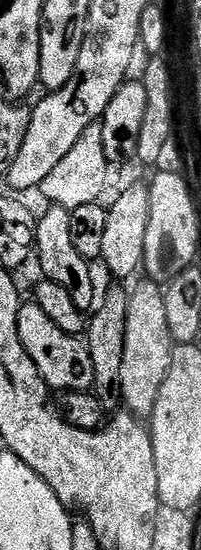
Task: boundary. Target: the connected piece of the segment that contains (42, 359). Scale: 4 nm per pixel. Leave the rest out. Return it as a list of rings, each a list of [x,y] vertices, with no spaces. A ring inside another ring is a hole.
[[[33,301],[23,302],[18,309],[18,332],[24,349],[32,357],[36,369],[44,377],[46,386],[58,393],[90,391],[94,385],[90,348],[81,338],[64,333],[44,314],[44,309]]]

